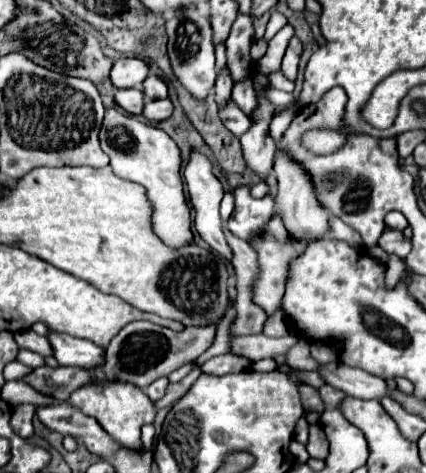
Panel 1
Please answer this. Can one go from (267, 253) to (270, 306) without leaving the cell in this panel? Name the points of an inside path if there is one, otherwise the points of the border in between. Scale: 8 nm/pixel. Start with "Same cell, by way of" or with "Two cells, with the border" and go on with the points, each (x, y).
Same cell, by way of (267, 280)

